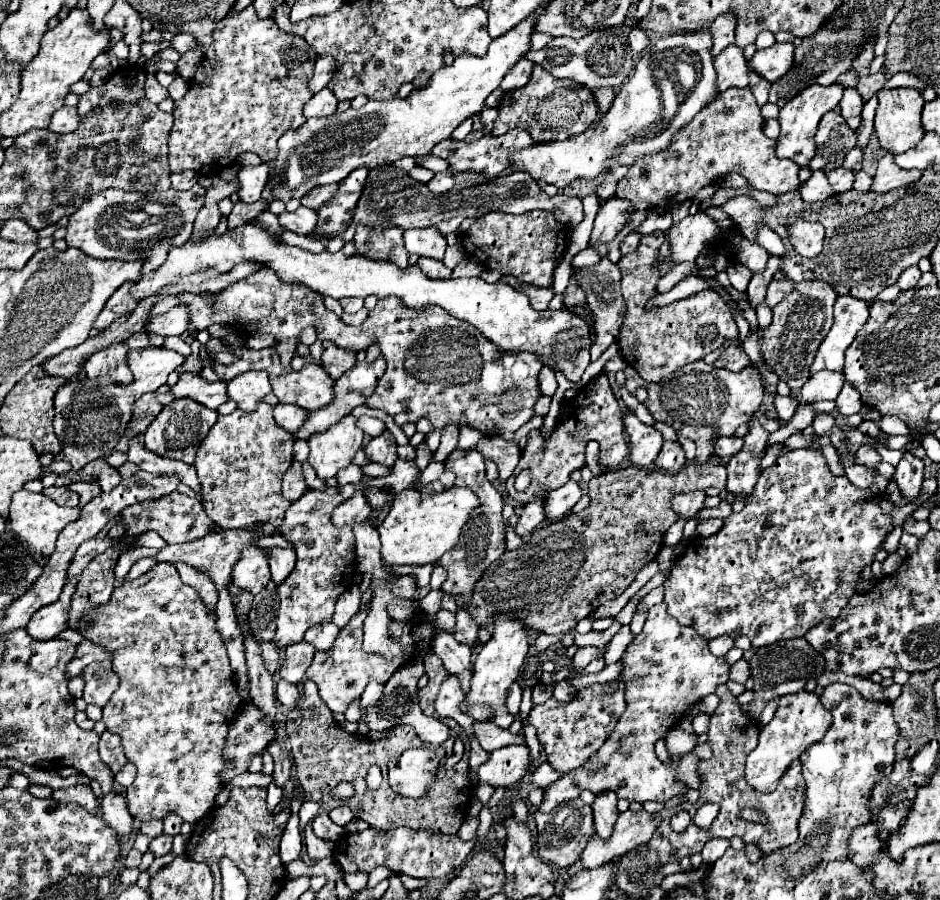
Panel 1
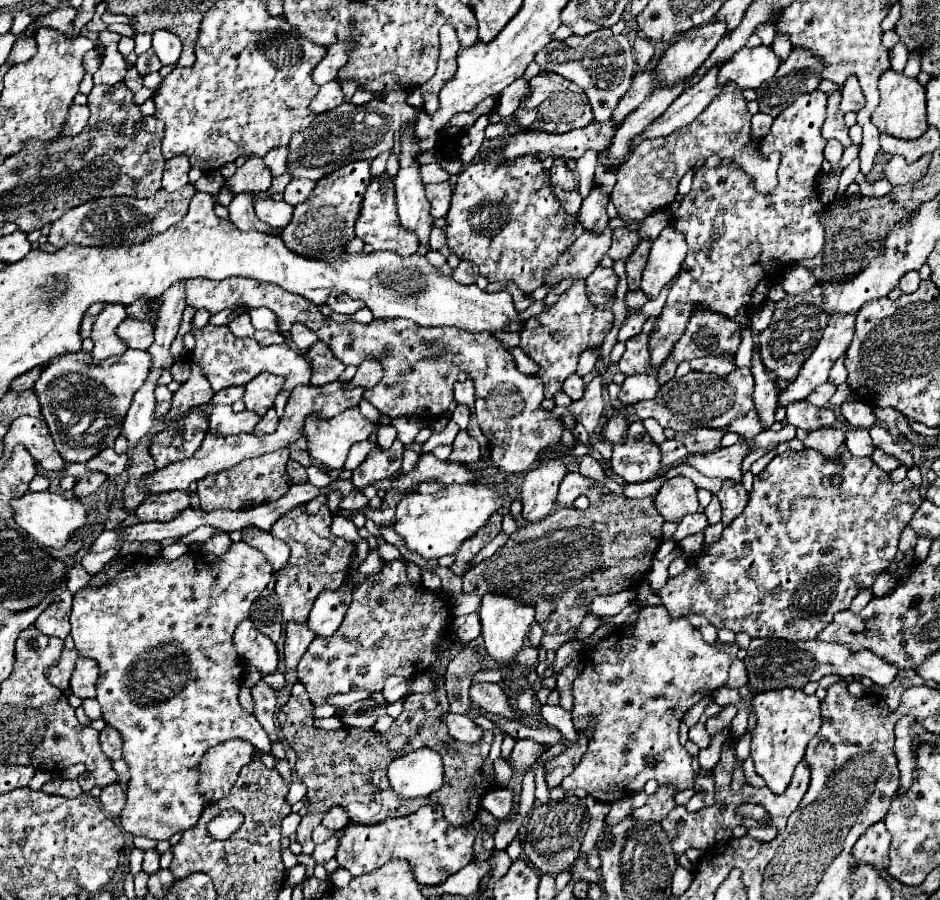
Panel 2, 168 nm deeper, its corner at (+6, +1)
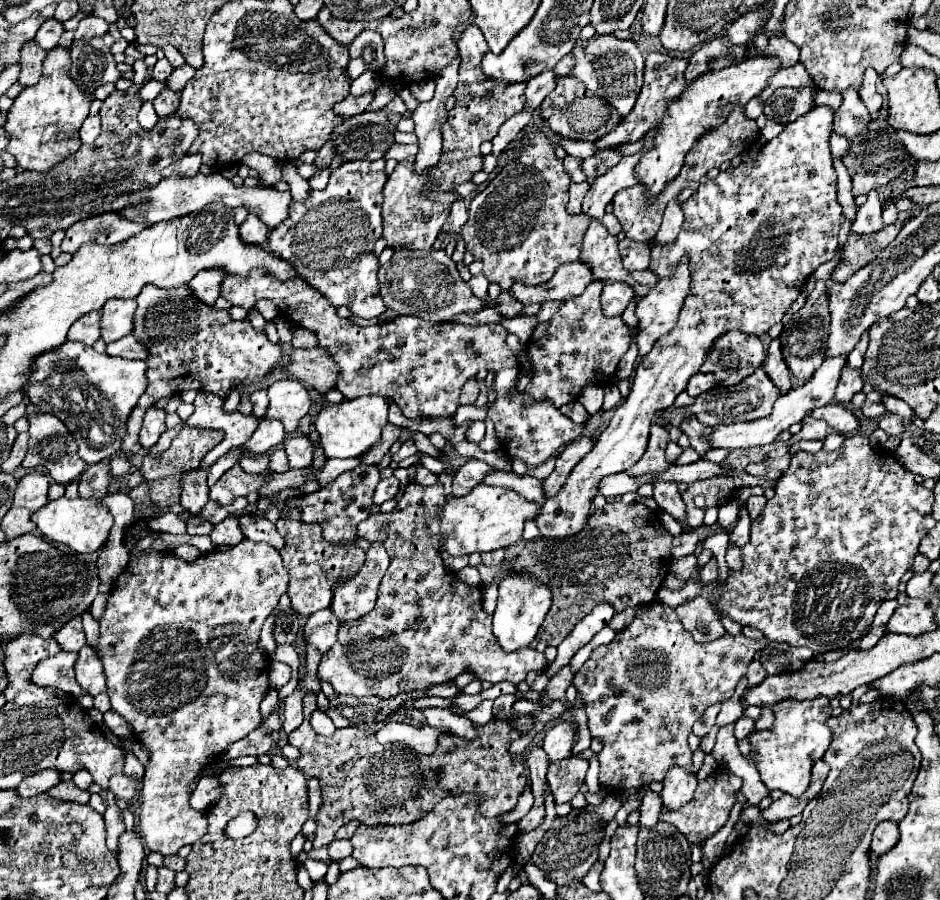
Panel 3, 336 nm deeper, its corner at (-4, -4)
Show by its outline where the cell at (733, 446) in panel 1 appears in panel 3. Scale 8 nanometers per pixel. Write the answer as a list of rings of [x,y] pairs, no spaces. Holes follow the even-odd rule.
[[[688,418],[688,420],[682,422],[682,430],[688,434],[690,446],[692,446],[700,456],[706,456],[706,454],[712,450],[712,448],[710,448],[710,440],[708,440],[708,436],[710,436],[710,432],[712,432],[710,426],[704,426],[704,424],[700,424],[698,420]]]

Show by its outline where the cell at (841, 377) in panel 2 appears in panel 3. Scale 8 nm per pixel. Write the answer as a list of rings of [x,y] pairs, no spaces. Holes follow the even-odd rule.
[[[862,336],[862,340],[858,340],[854,352],[850,352],[850,356],[848,356],[848,362],[846,362],[846,364],[848,364],[850,368],[860,368],[860,366],[862,366],[866,346],[868,346],[868,336]]]

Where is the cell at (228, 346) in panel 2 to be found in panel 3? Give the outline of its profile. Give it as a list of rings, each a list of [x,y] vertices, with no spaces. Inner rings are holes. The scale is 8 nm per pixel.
[[[146,286],[136,302],[138,308],[132,334],[150,350],[150,356],[146,358],[148,388],[128,418],[128,432],[122,442],[124,452],[138,454],[142,450],[138,428],[142,426],[144,410],[162,396],[180,394],[192,388],[218,394],[220,398],[226,398],[232,388],[238,388],[238,392],[244,394],[244,390],[264,384],[282,360],[280,344],[270,344],[266,334],[256,332],[248,320],[234,322],[230,320],[228,310],[214,310],[212,306],[202,304],[190,294],[188,286],[170,290]]]

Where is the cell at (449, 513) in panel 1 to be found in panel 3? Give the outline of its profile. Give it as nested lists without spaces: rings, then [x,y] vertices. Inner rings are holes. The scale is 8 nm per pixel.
[[[478,484],[468,496],[450,498],[444,502],[438,524],[440,524],[440,542],[450,556],[468,556],[472,552],[492,552],[504,546],[510,546],[522,538],[524,522],[536,518],[540,512],[538,504],[530,504],[520,494],[508,488],[496,488]]]

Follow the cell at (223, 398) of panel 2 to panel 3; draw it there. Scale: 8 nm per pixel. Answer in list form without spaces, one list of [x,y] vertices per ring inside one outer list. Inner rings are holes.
[[[256,390],[250,394],[250,402],[254,406],[254,416],[262,418],[266,414],[266,408],[268,408],[268,396],[264,390]]]

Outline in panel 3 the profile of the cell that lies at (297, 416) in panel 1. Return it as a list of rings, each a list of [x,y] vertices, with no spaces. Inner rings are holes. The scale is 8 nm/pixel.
[[[262,418],[258,422],[256,432],[246,442],[246,448],[252,454],[262,454],[262,452],[268,452],[268,450],[272,450],[276,446],[282,446],[284,442],[286,442],[286,432],[284,432],[282,424],[278,424],[278,420]]]

